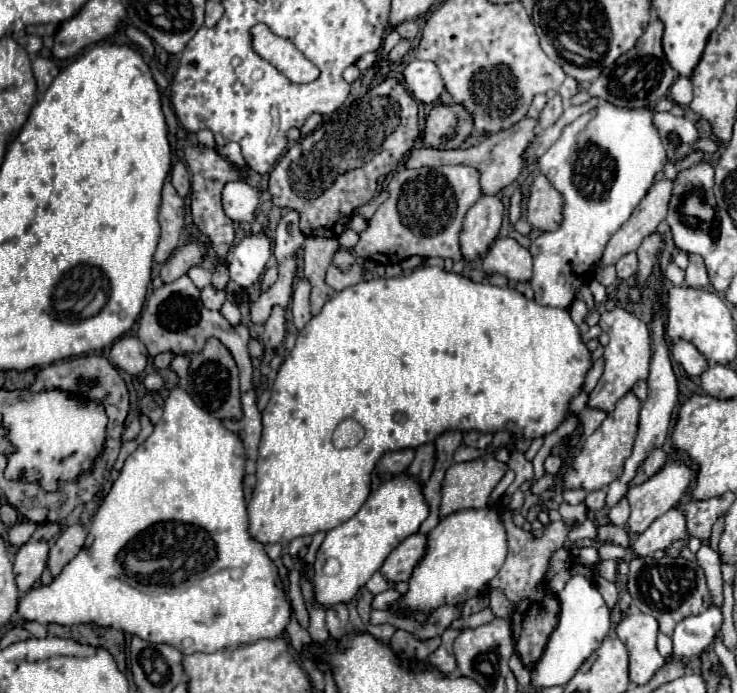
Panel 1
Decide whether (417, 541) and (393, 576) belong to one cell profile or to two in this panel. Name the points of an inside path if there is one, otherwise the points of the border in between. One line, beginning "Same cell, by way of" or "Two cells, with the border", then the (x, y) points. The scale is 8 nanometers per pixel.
Same cell, by way of (401, 551), (394, 564)

